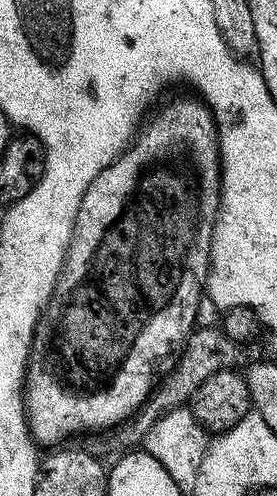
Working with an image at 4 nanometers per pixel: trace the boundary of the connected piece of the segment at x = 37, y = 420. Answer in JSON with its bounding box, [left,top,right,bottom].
[23,98,221,448]

